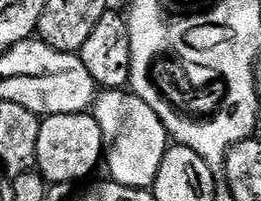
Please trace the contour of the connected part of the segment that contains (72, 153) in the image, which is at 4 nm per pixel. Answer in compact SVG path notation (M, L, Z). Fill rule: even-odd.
M90 113L48 115L40 122L40 135L36 137L37 170L42 172L47 184L77 184L77 179L86 179L104 159L100 125Z

